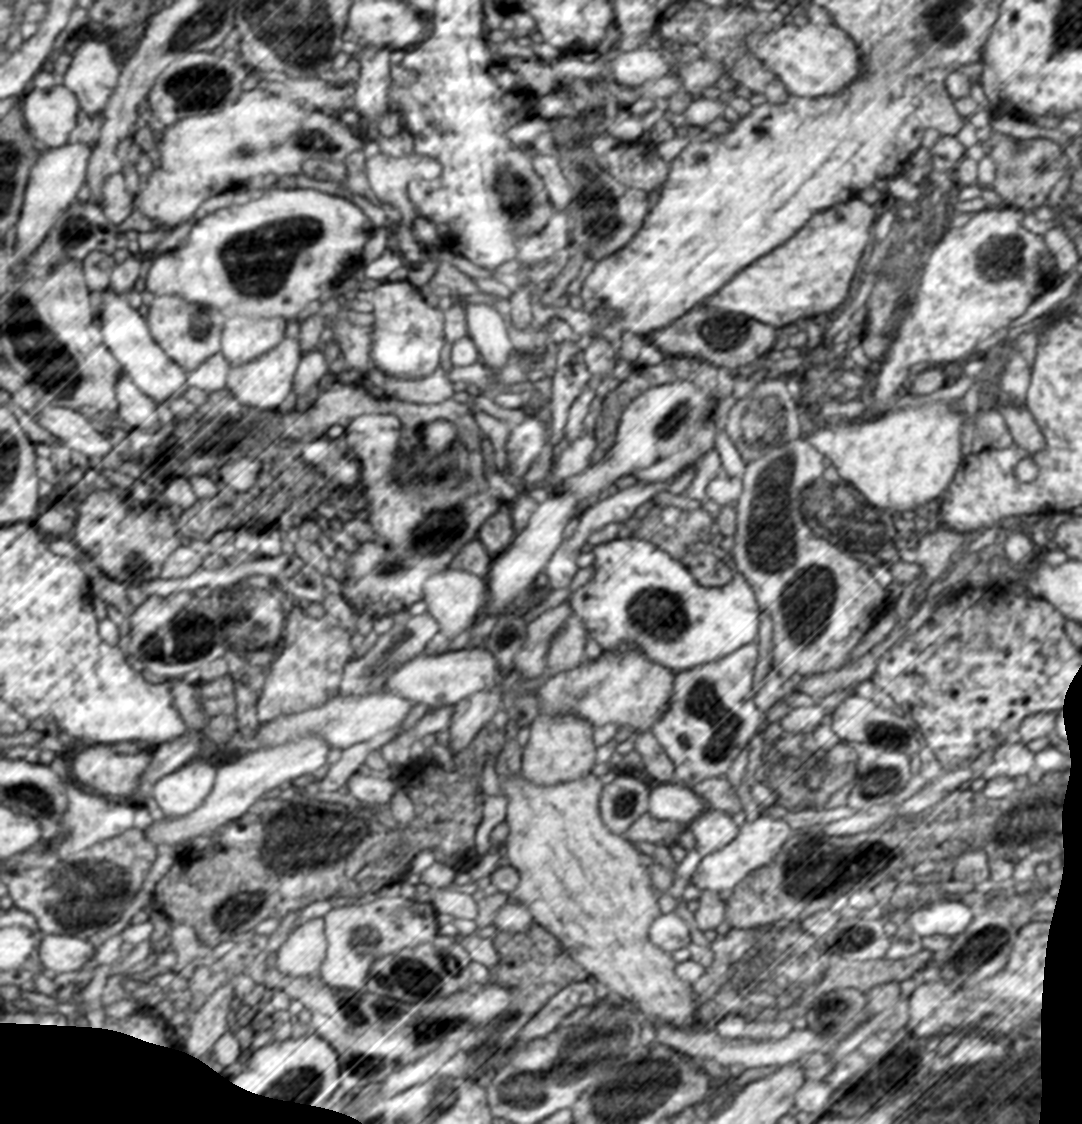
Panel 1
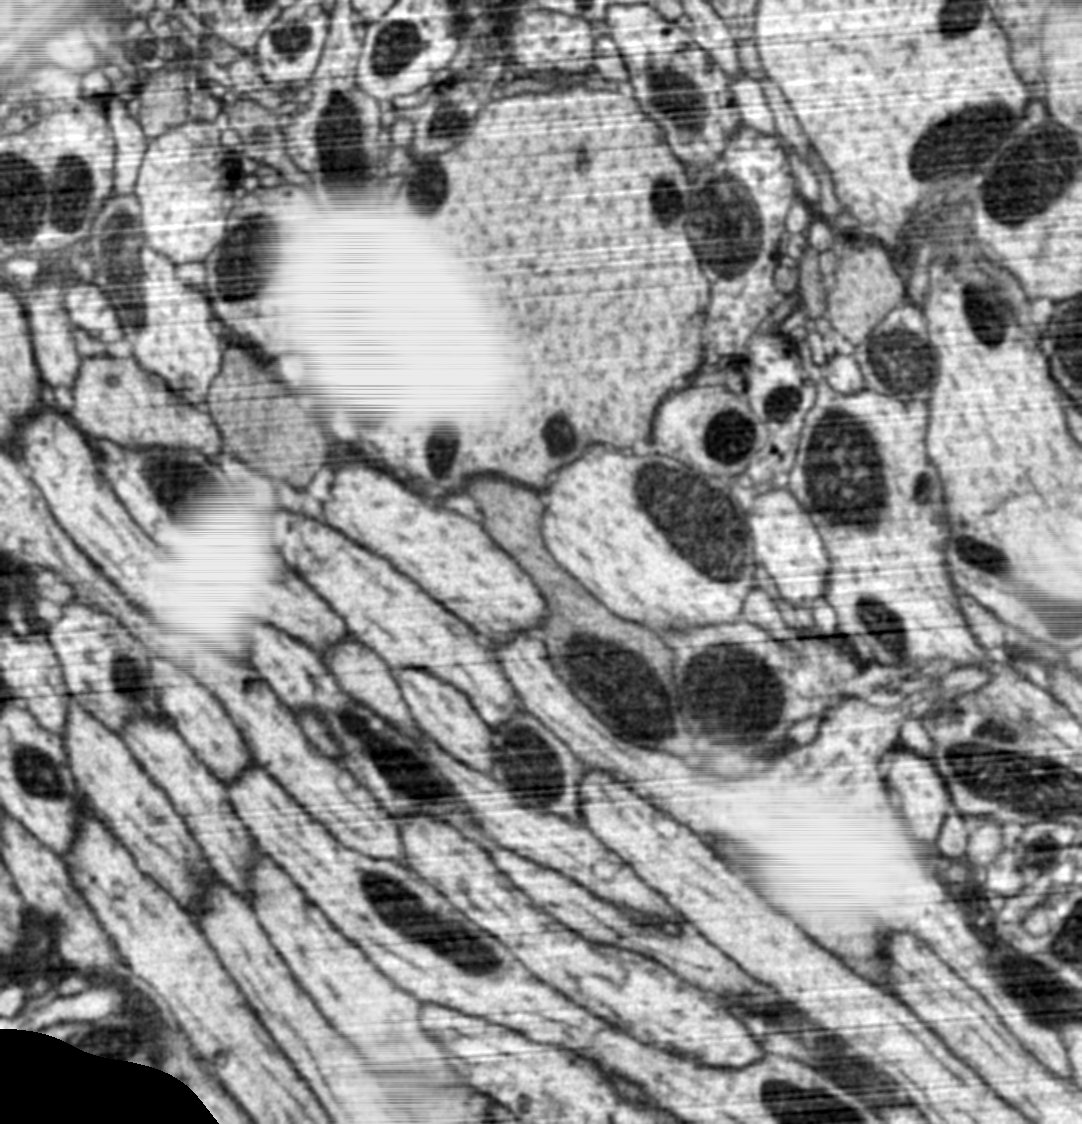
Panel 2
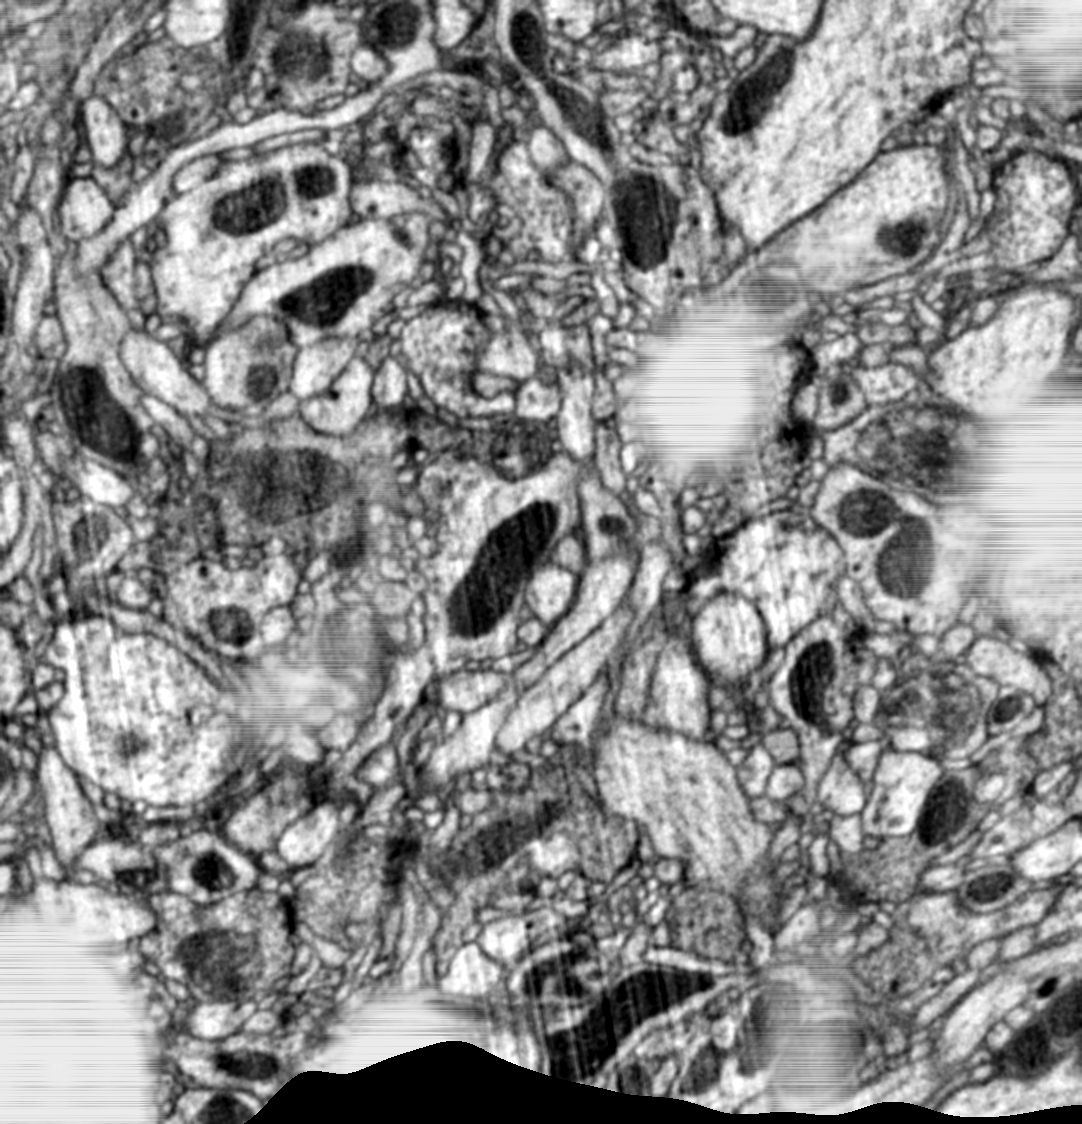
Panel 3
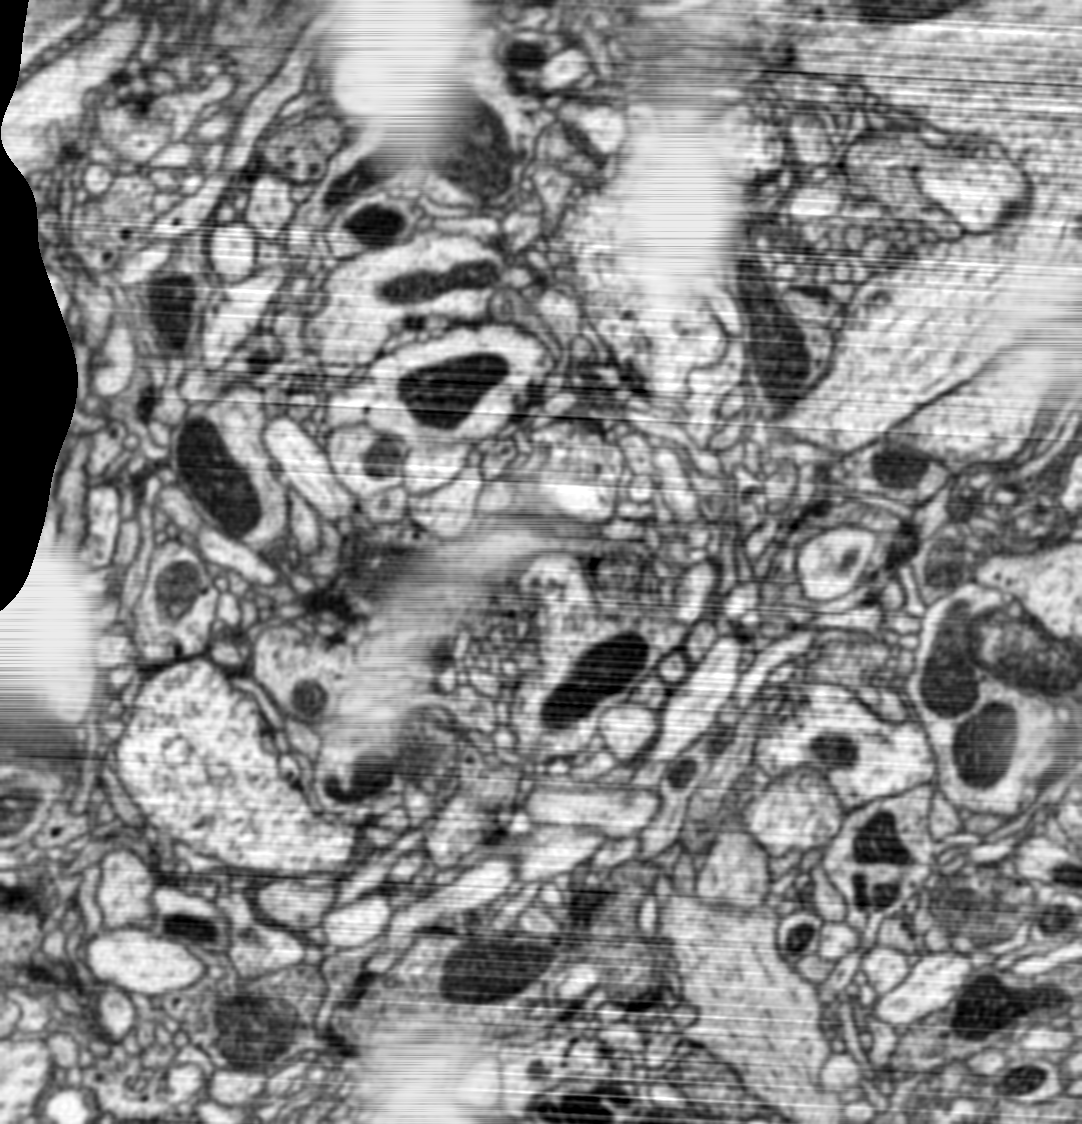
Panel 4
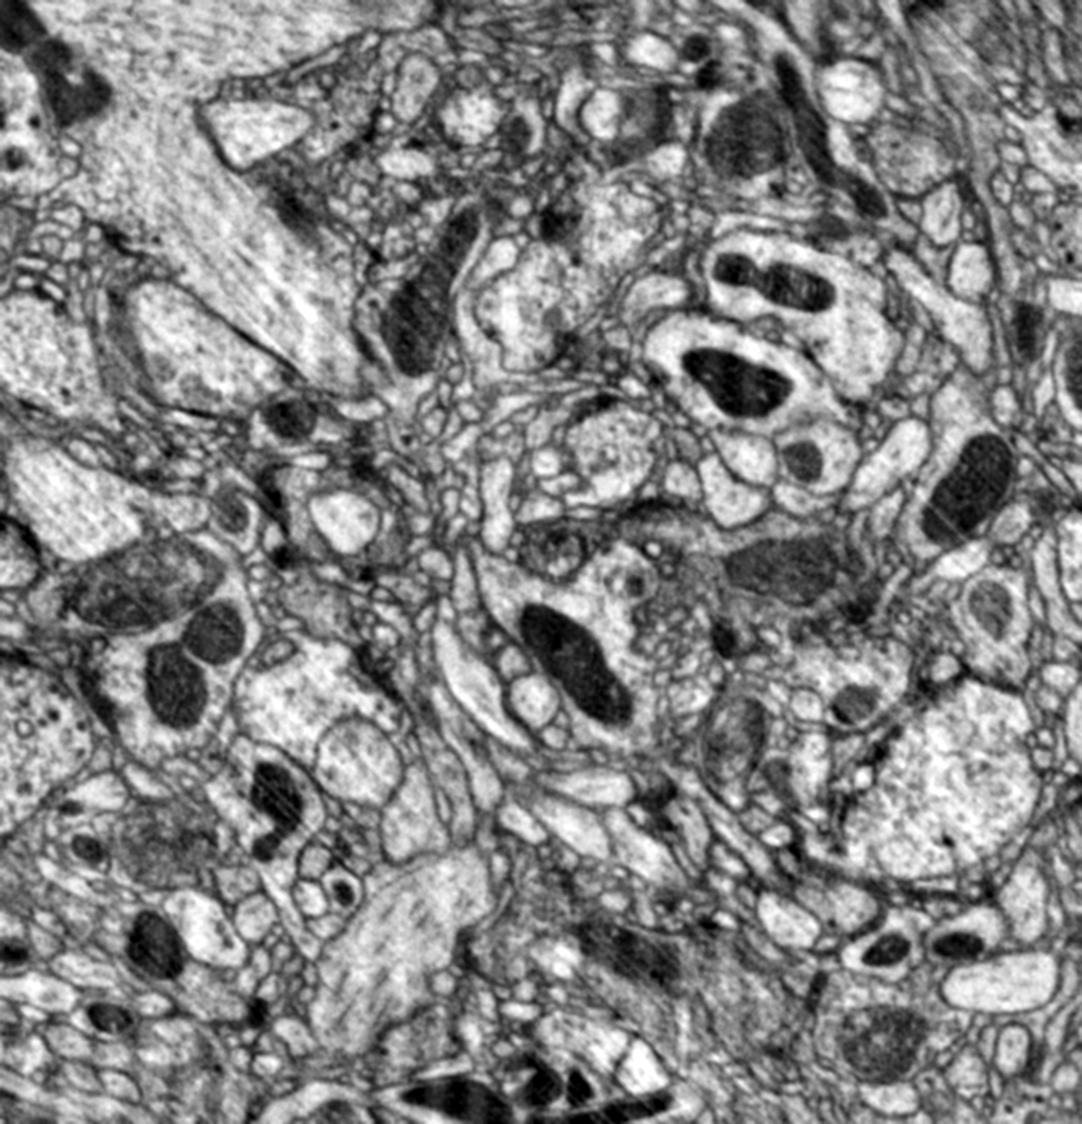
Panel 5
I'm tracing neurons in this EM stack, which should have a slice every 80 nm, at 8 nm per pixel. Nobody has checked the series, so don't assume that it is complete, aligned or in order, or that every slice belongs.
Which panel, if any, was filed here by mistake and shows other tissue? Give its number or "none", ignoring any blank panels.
2

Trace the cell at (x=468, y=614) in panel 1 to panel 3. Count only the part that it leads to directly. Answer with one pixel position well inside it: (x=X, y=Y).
(x=549, y=594)

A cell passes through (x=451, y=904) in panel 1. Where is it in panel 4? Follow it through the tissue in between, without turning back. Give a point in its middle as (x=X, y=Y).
(x=626, y=1037)

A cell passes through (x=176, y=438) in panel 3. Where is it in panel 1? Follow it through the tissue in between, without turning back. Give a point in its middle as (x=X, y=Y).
(x=135, y=409)

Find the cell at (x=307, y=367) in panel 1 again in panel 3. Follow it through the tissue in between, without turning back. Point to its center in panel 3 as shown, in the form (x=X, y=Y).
(x=390, y=385)

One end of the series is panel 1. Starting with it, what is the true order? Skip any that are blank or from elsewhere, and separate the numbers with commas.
1, 4, 5, 3

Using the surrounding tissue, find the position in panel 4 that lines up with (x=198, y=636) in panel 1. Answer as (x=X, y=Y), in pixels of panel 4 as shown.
(x=373, y=772)

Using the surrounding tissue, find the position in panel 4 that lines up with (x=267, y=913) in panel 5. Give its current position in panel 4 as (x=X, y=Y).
(x=871, y=962)

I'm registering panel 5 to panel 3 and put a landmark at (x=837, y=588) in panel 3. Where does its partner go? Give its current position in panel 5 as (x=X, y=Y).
(x=246, y=712)

